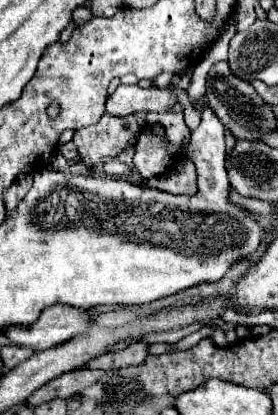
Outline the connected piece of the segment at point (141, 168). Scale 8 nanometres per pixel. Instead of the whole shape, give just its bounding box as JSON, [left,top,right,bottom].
[133,131,175,179]

